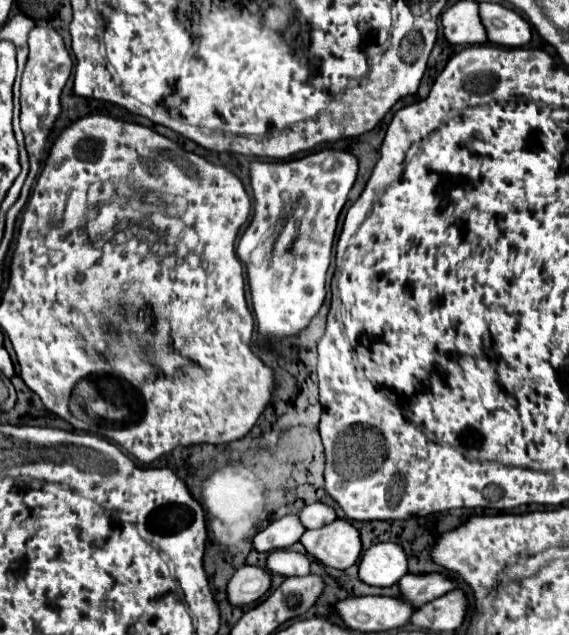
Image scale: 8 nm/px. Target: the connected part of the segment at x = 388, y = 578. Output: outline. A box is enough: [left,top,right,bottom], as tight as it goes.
[359,542,407,586]

